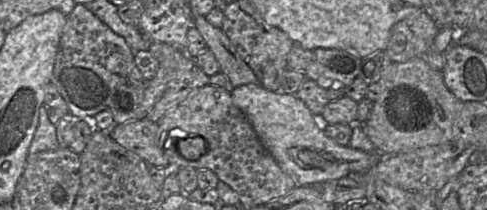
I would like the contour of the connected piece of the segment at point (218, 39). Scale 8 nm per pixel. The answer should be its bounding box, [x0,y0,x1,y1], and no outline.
[192,16,260,87]

